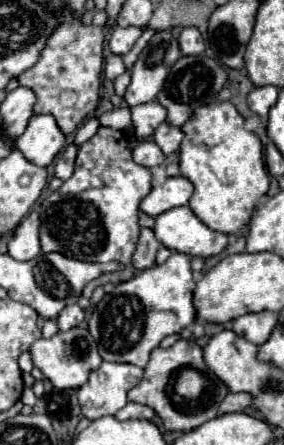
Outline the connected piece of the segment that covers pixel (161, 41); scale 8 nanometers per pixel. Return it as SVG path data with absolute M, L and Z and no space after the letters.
M167 30L155 32L131 70L131 84L125 92L127 106L133 108L155 100L165 84L171 66L175 64L175 60L179 60L179 56L181 50L177 38Z

